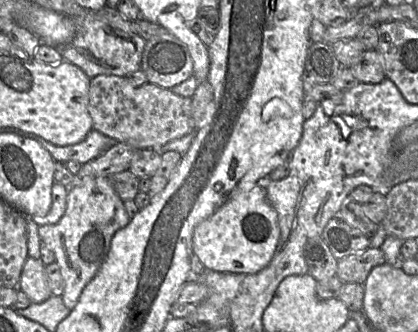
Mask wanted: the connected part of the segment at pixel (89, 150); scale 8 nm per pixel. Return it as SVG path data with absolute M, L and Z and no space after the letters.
M94 129L87 134L82 142L64 147L54 145L33 133L30 133L30 137L19 136L38 142L51 154L56 162L76 161L81 165L94 160L117 143L115 139L105 136Z

